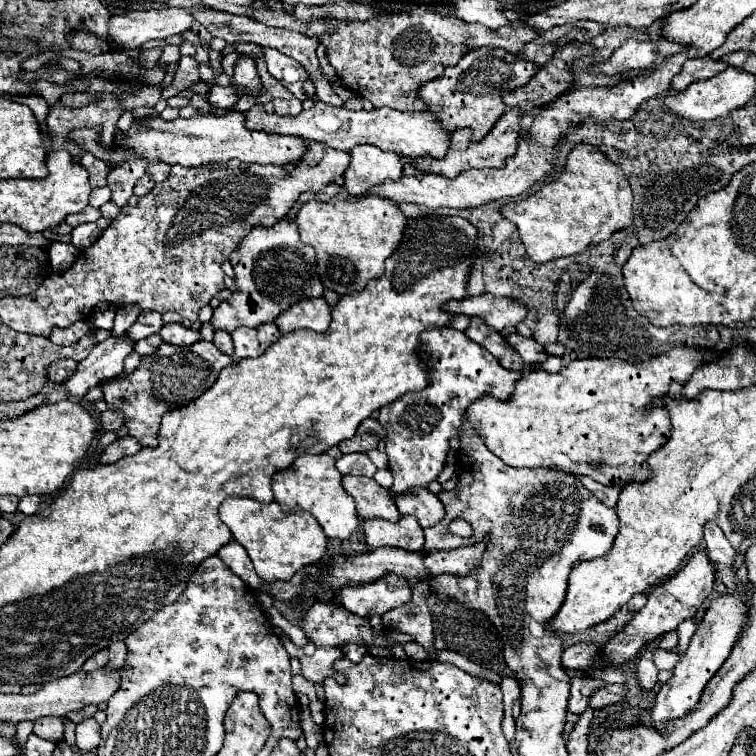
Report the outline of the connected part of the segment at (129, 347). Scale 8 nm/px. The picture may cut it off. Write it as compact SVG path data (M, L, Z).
M110 337L98 343L92 353L78 363L76 373L60 385L62 391L84 397L86 391L106 379L114 379L124 369L124 359L134 351L134 341L124 337Z

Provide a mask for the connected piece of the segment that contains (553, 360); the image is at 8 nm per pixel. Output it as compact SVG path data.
M548 355L548 359L540 365L530 365L530 369L544 369L546 373L556 373L562 369L562 359L560 357L554 357L554 355Z

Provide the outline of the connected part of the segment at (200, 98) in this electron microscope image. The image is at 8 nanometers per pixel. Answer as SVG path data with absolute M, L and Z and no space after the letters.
M194 95L194 97L190 99L190 105L196 107L198 111L202 111L204 115L208 115L208 113L216 113L216 109L208 103L208 97L206 97L206 95Z

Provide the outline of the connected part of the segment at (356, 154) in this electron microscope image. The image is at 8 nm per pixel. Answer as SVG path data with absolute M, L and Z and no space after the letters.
M356 145L356 149L350 149L350 165L344 173L344 187L348 191L348 195L358 197L362 193L366 193L370 187L386 181L386 179L400 179L402 177L402 161L396 153L390 151L382 151L374 145Z

